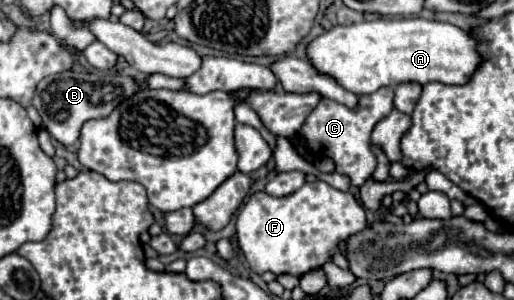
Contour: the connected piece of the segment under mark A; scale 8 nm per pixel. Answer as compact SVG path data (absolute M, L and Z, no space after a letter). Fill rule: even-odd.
M376 18L358 24L330 28L328 32L314 38L306 46L306 60L316 68L316 72L334 78L342 88L360 96L360 94L374 94L382 86L398 86L400 82L466 84L476 66L480 64L480 54L476 54L476 38L458 26L422 18L402 18L402 20Z

